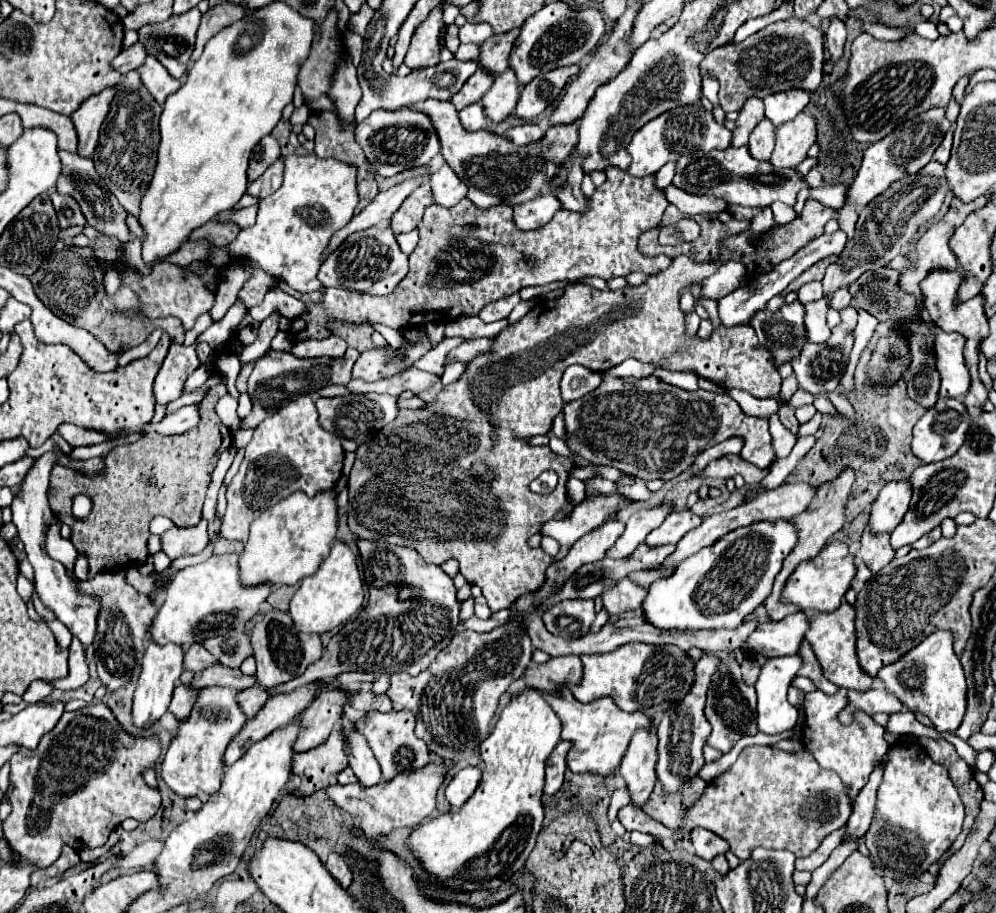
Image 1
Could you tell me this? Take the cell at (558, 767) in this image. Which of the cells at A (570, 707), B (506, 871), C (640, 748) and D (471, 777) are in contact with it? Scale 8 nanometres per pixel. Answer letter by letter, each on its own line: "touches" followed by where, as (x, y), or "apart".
A: touches (568, 751)
B: touches (545, 765)
C: apart
D: apart

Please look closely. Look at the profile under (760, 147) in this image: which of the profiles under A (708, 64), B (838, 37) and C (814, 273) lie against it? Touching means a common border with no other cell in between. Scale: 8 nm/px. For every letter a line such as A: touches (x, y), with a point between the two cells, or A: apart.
A: apart
B: apart
C: apart

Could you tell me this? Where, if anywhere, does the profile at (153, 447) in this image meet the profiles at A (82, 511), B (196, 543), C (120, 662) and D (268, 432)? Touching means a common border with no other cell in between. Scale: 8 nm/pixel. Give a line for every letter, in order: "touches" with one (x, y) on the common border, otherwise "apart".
A: touches (72, 503)
B: touches (189, 526)
C: touches (107, 570)
D: apart

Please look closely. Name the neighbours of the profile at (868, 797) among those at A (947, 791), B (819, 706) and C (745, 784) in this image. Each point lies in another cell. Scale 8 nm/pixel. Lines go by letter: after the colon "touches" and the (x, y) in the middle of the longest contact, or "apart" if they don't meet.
A: touches (876, 796)
B: touches (867, 780)
C: touches (850, 813)

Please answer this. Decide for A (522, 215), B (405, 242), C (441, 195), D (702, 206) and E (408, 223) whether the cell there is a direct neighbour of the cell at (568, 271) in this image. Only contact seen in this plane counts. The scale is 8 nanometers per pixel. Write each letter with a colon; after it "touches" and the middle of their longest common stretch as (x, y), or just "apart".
A: touches (533, 228)
B: touches (417, 242)
C: touches (452, 205)
D: touches (666, 196)
E: touches (423, 214)

